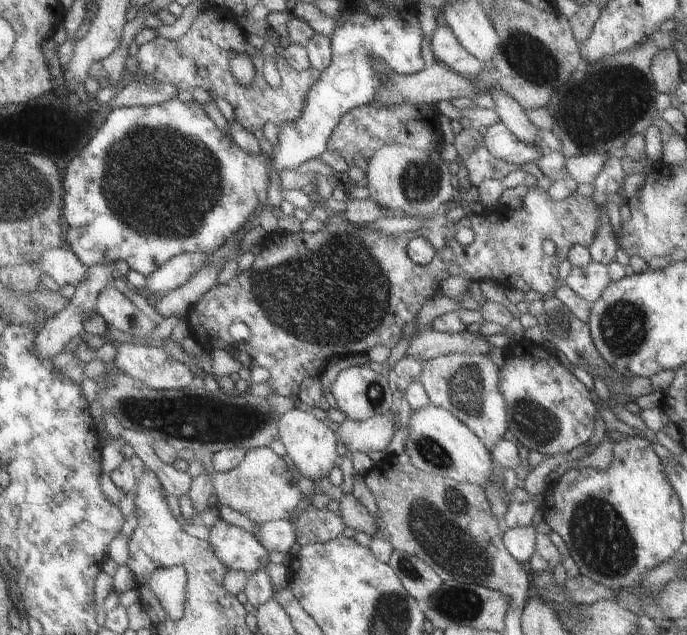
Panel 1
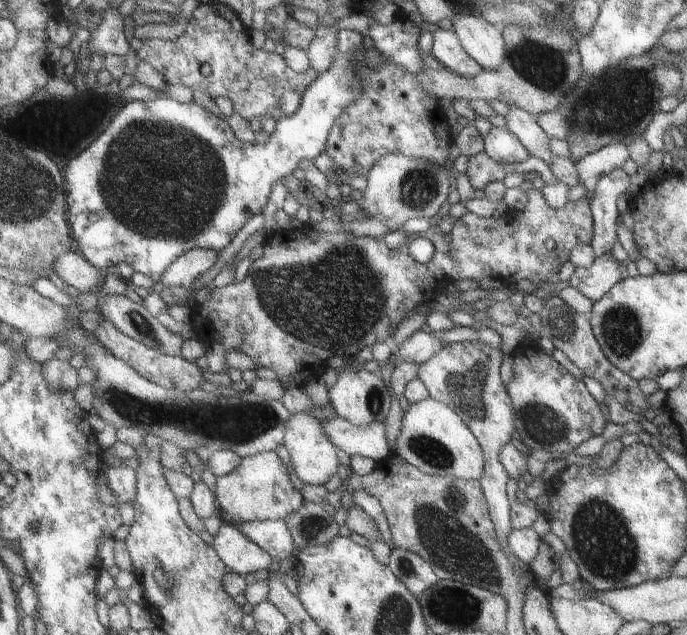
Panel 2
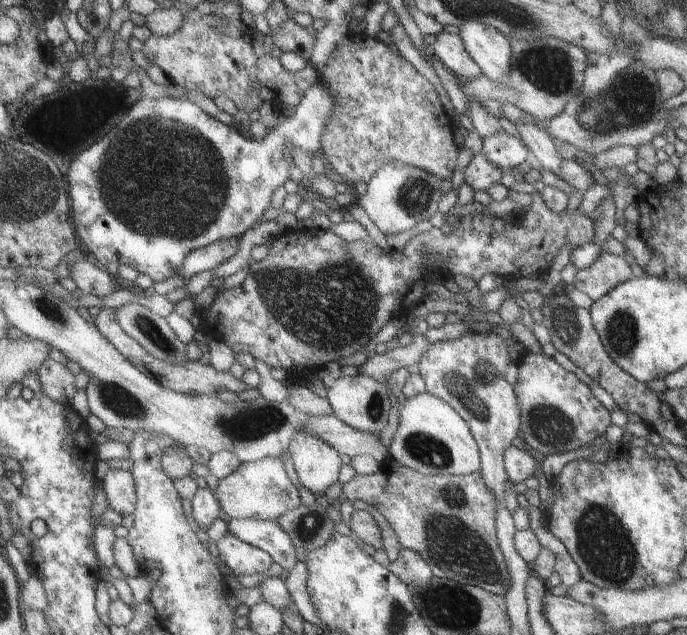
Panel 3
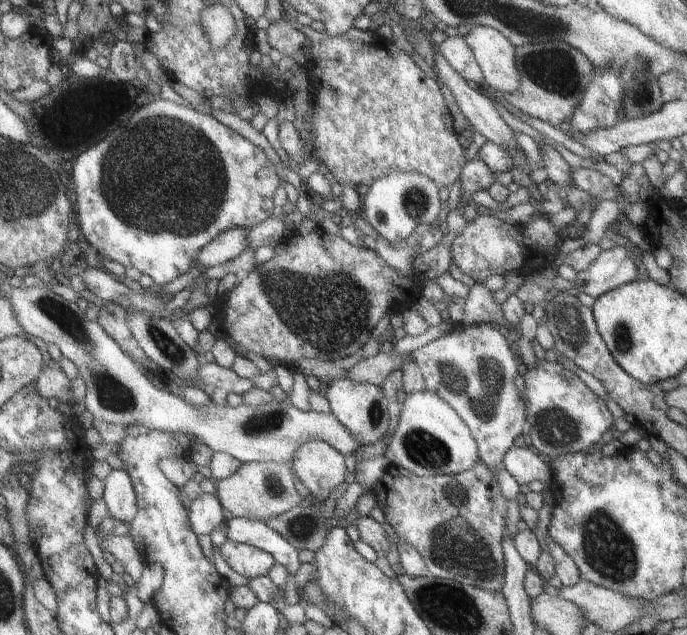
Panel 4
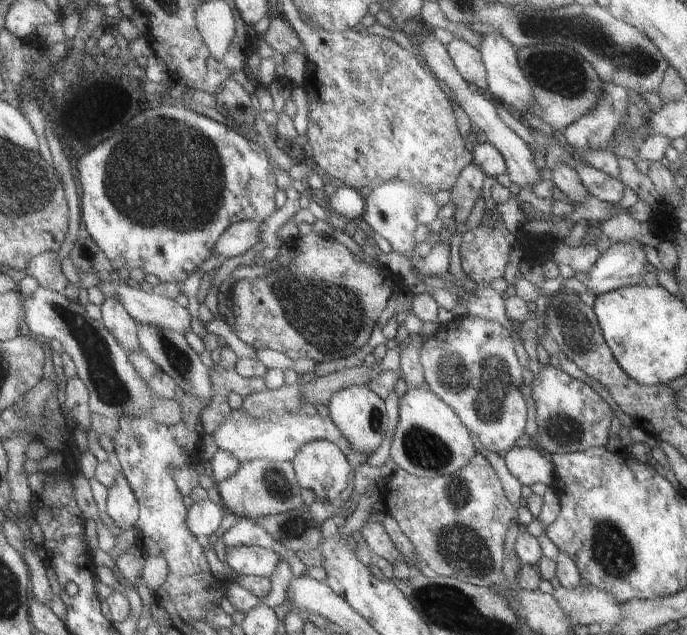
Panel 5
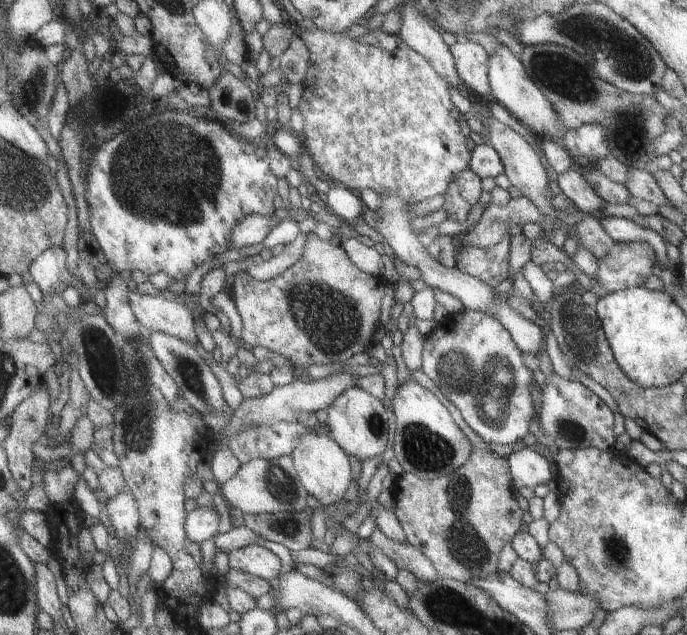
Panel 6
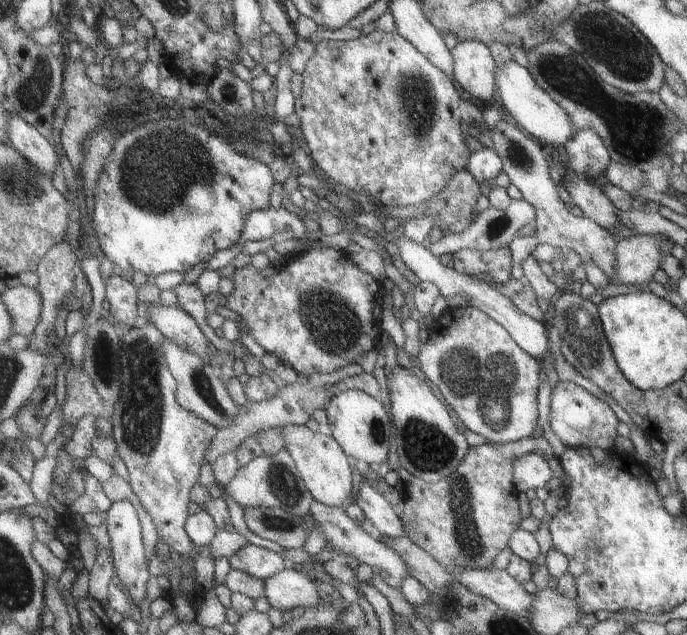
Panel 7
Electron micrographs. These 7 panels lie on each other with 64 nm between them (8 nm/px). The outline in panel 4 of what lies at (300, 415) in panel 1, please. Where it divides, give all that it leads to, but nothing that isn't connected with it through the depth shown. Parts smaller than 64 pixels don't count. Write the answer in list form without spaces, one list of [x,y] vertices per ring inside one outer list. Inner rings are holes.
[[[307,440],[301,444],[290,462],[304,493],[319,503],[329,498],[331,490],[343,482],[347,471],[343,455],[329,444],[318,440]]]

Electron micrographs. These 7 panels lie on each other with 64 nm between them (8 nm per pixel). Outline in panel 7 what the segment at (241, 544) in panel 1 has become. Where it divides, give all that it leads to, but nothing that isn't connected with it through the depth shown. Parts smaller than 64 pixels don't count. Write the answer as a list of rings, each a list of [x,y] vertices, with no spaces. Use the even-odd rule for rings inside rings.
[[[251,543],[242,546],[230,561],[235,569],[261,580],[283,570],[283,558],[277,552]]]

